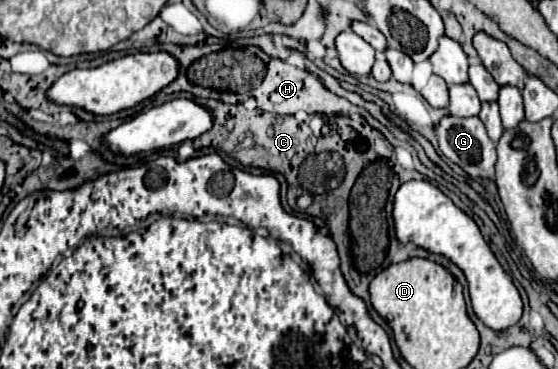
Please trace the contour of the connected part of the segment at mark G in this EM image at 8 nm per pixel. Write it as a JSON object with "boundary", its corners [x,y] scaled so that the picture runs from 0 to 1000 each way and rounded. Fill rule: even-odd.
{"boundary":[[[794,317],[790,333],[783,339],[783,377],[787,377],[787,398],[794,409],[794,420],[819,442],[844,485],[884,485],[887,480],[887,436],[891,436],[891,415],[887,415],[887,388],[873,371],[869,339],[862,333],[858,317],[841,317],[841,322],[826,322],[826,317]]]}

